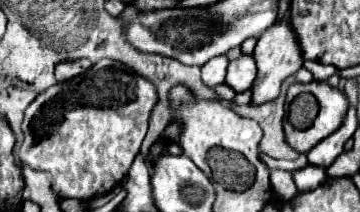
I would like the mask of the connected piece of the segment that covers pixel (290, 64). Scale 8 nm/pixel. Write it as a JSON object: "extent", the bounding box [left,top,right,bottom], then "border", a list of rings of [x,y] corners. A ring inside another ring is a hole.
{"extent":[251,16,303,104],"border":[[[285,16],[285,20],[281,20],[279,24],[273,24],[269,30],[265,30],[265,34],[259,38],[255,52],[253,52],[253,60],[257,64],[257,78],[251,86],[251,104],[265,104],[271,102],[279,96],[281,92],[281,82],[295,74],[303,60],[301,60],[301,50],[297,46],[297,38],[289,26],[289,18]]]}

